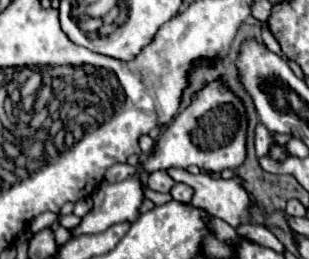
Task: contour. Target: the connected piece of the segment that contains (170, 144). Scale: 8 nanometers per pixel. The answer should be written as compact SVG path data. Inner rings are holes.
M210 80L202 90L192 94L188 108L180 110L170 126L160 134L152 154L142 168L146 172L164 170L170 166L188 168L196 164L200 170L222 172L224 168L238 168L246 160L246 112L244 102L230 90L224 80Z

